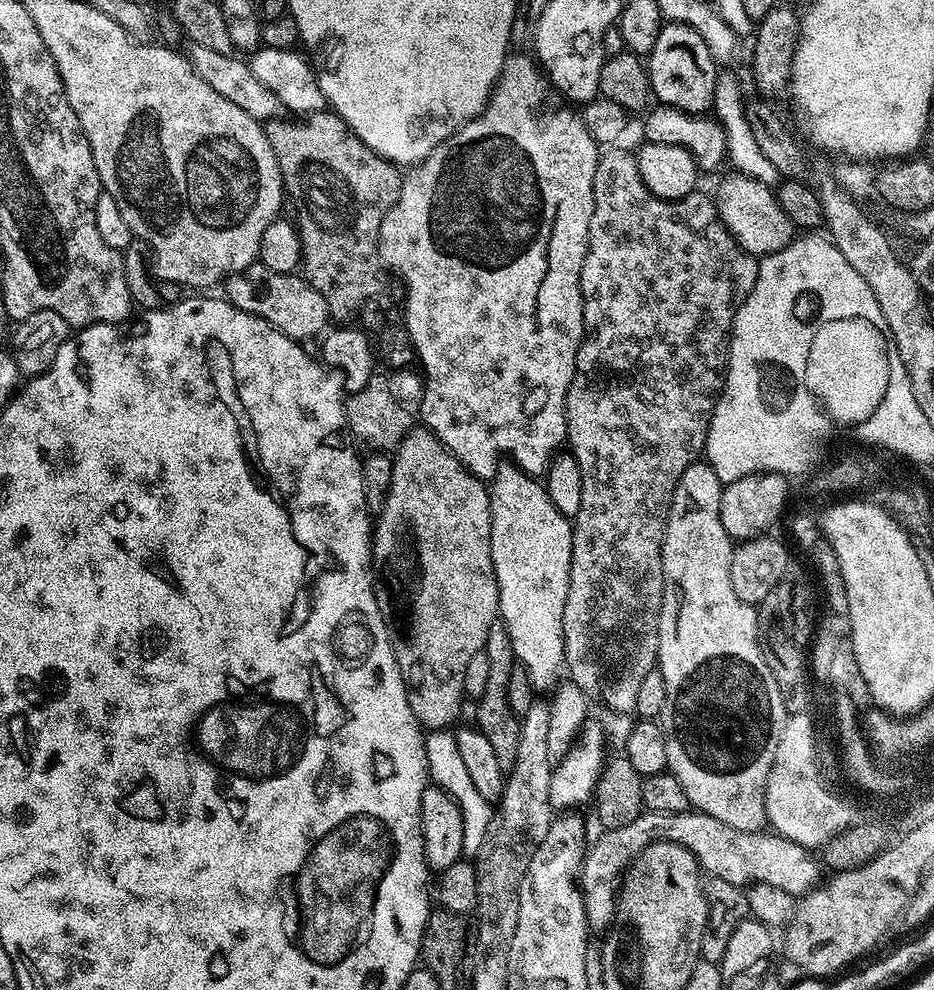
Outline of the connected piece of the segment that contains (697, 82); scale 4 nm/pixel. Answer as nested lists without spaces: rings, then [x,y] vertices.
[[[665,23],[658,42],[654,42],[654,50],[646,57],[646,67],[648,87],[659,103],[693,114],[707,113],[713,107],[718,65],[710,50],[706,50],[706,42],[690,26]]]

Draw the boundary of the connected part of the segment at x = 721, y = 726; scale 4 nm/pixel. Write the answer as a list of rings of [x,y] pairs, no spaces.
[[[707,462],[691,464],[682,474],[678,486],[672,495],[672,503],[668,506],[668,518],[664,526],[664,545],[662,546],[662,570],[664,571],[664,601],[660,611],[660,629],[658,642],[660,655],[658,671],[666,678],[666,706],[662,706],[658,723],[666,738],[667,771],[671,772],[678,782],[682,782],[682,790],[686,790],[689,805],[695,811],[710,814],[710,818],[718,818],[718,822],[726,822],[726,826],[734,826],[734,830],[758,832],[765,827],[768,815],[764,805],[764,791],[768,785],[768,775],[774,762],[774,754],[778,750],[778,738],[782,738],[782,730],[786,726],[790,709],[782,691],[782,685],[776,680],[768,659],[764,656],[762,637],[760,634],[760,617],[757,609],[751,604],[744,604],[734,594],[734,586],[730,582],[730,562],[734,541],[726,534],[720,521],[721,482]]]

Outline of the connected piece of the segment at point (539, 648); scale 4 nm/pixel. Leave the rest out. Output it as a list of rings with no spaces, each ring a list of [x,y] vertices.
[[[502,462],[498,466],[498,470],[490,481],[488,497],[490,498],[490,522],[492,523],[490,526],[490,554],[498,582],[499,619],[503,620],[506,630],[510,634],[510,642],[517,661],[528,670],[533,689],[555,689],[565,671],[562,612],[566,606],[566,594],[570,586],[573,521],[569,517],[563,516],[554,506],[554,502],[550,502],[548,492],[537,477],[526,475],[521,468],[511,462]]]

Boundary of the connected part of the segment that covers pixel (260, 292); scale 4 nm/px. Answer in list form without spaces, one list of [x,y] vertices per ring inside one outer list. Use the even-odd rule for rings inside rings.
[[[257,262],[251,264],[246,271],[228,277],[223,281],[223,288],[223,295],[228,303],[238,310],[246,310],[270,322],[270,326],[274,326],[292,340],[308,342],[311,336],[319,337],[329,327],[330,317],[326,298],[322,298],[322,294],[318,294],[318,290],[314,290],[314,286],[310,286],[303,275],[275,272],[265,264]]]

